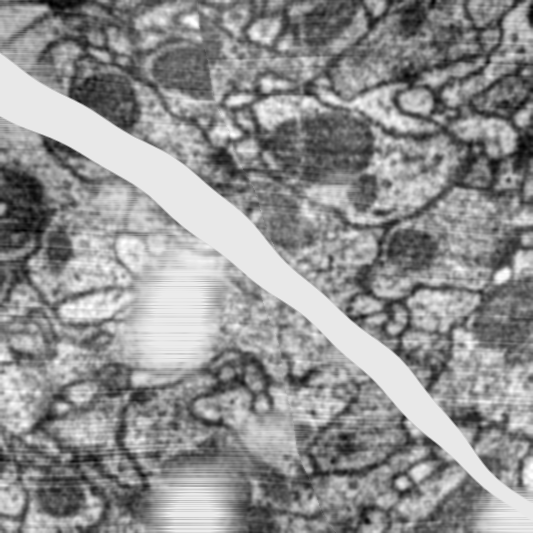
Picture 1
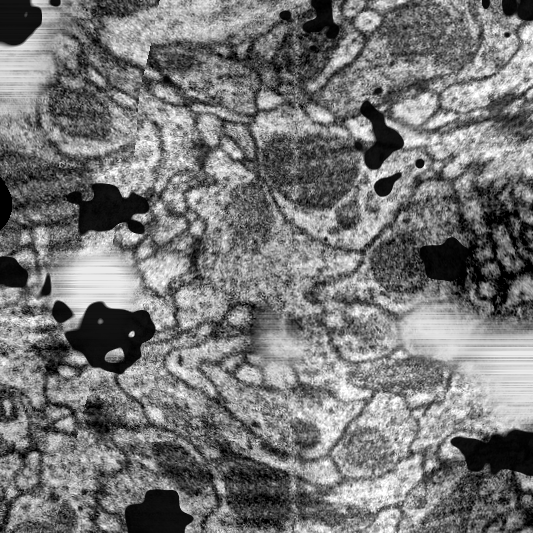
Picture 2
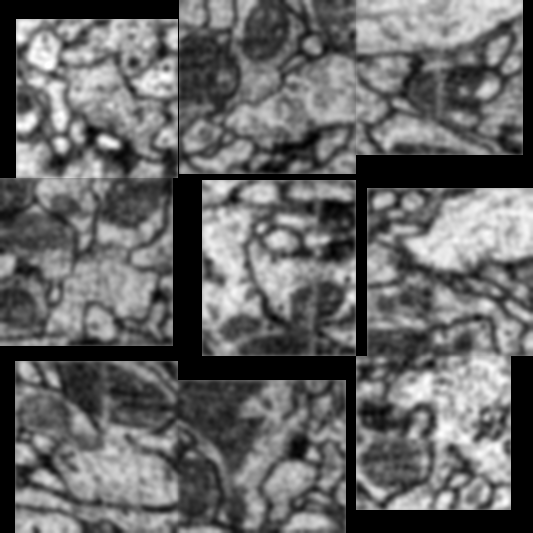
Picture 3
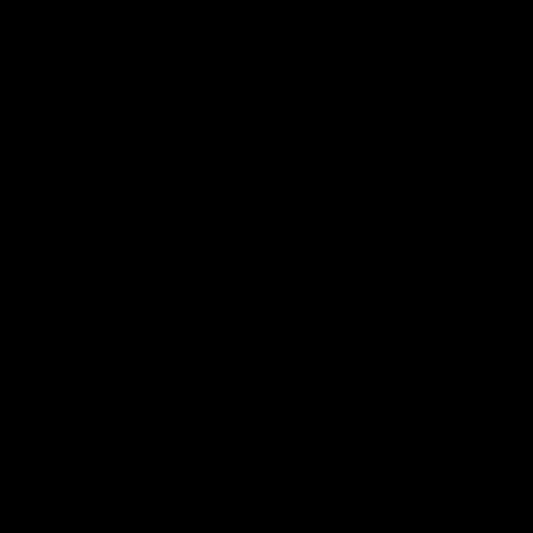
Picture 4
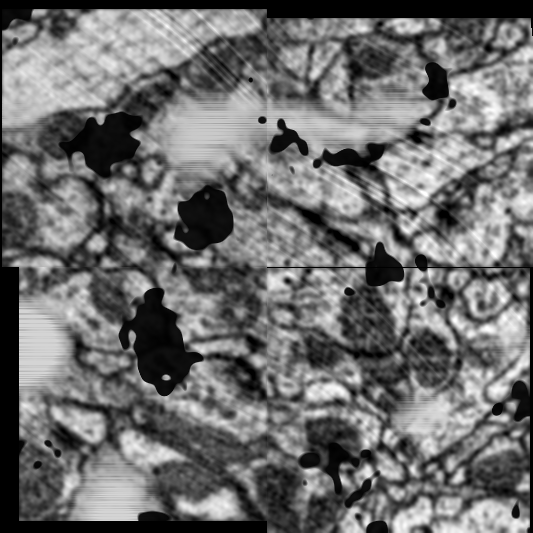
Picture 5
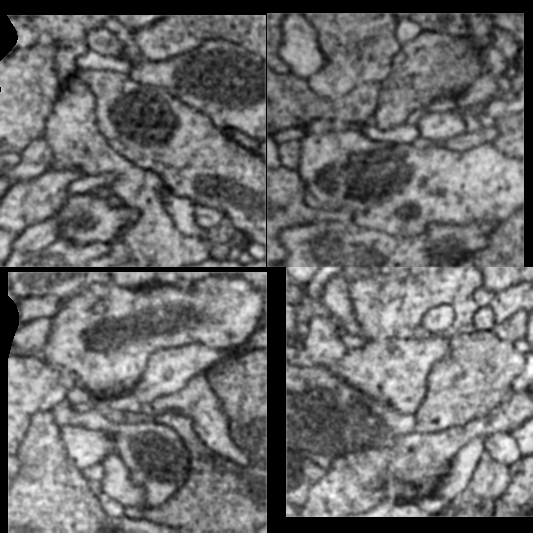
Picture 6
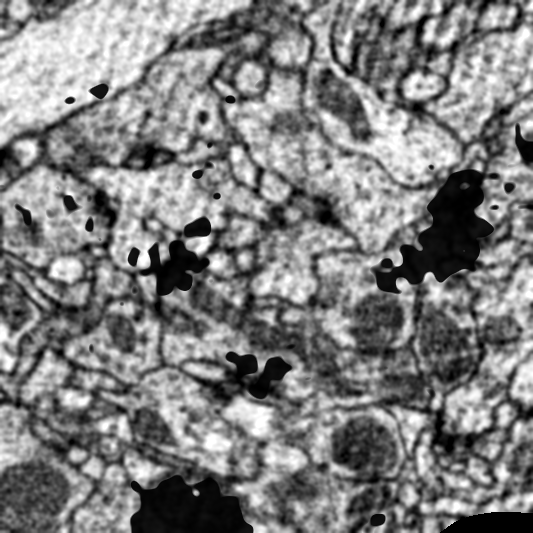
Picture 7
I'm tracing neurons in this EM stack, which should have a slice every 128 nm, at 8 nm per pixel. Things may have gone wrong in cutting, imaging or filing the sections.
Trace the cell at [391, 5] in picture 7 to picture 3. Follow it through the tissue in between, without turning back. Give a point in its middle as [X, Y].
[222, 6]

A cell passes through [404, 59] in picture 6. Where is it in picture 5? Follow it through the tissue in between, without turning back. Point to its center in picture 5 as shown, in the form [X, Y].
[393, 74]

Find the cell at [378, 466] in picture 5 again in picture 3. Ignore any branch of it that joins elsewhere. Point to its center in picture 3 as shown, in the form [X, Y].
[17, 309]

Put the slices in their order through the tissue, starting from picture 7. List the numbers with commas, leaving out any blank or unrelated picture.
7, 5, 3, 2, 1, 6

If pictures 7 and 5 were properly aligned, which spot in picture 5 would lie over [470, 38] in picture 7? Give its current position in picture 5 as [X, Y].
[466, 66]

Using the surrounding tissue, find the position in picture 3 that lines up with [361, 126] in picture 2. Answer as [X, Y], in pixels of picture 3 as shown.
[172, 369]

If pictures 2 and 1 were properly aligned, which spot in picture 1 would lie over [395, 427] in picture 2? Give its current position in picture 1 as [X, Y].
[382, 433]

